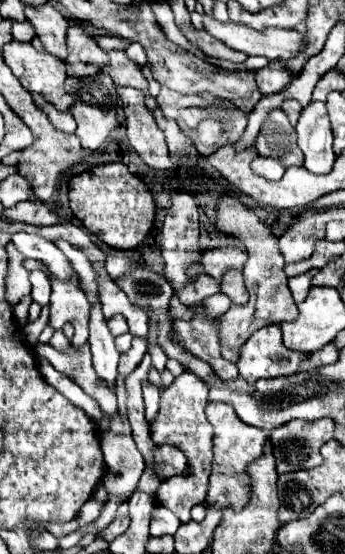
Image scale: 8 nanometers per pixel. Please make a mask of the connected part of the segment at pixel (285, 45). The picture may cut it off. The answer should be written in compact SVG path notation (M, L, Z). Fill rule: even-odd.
M203 16L205 30L229 48L247 52L247 56L265 56L267 60L291 60L303 52L305 36L297 30L267 28L257 32L237 22L217 22L215 18Z

